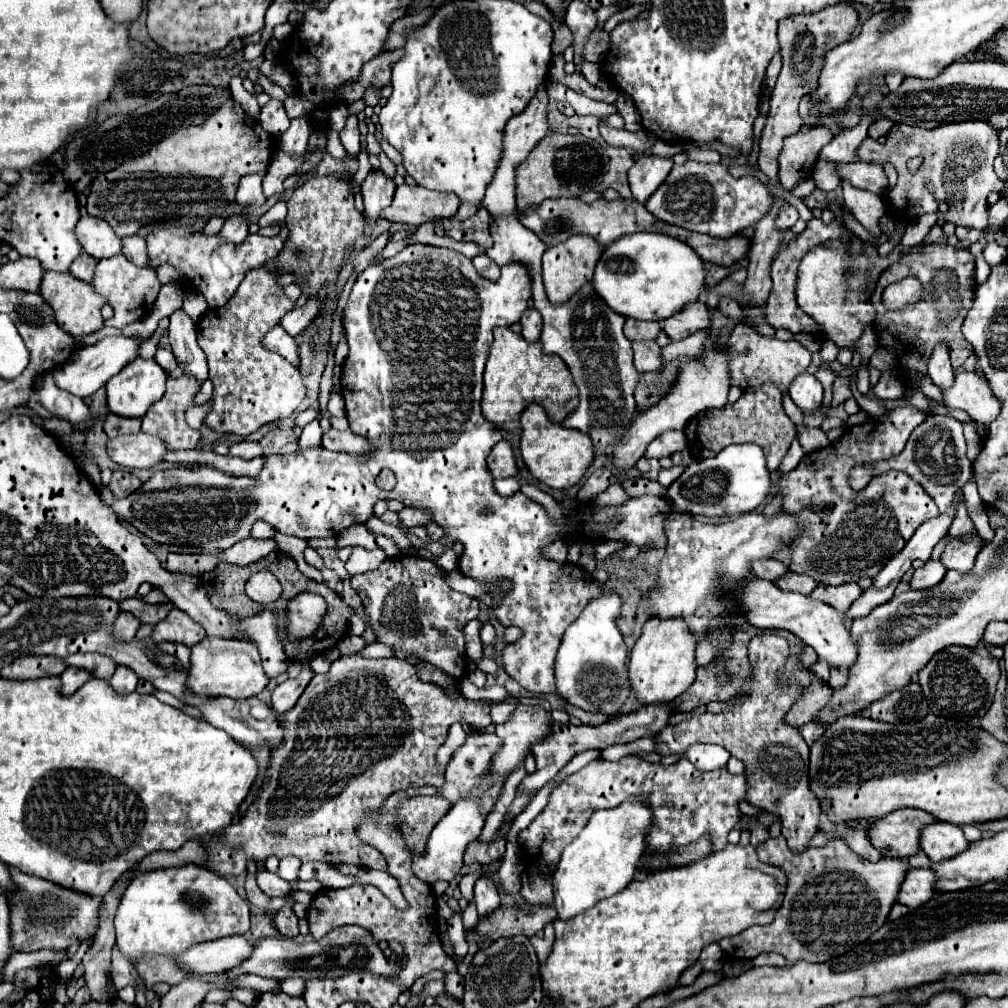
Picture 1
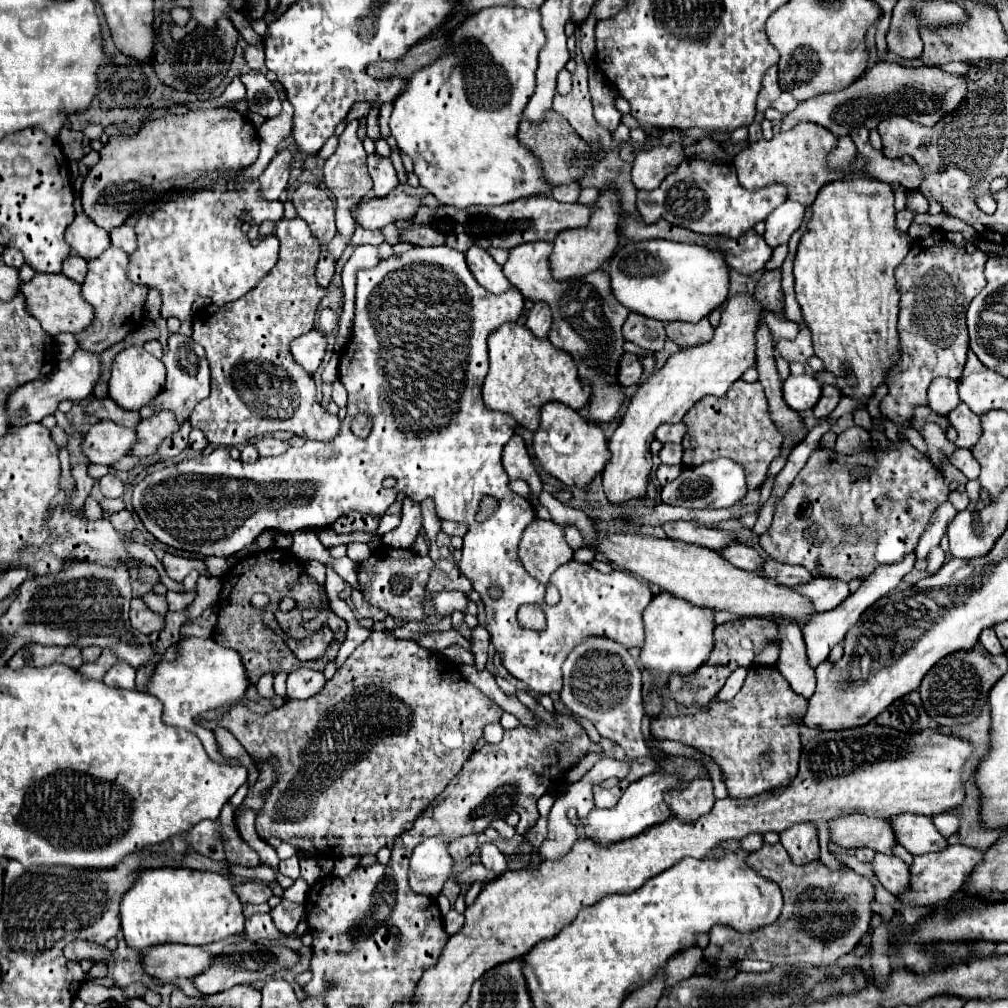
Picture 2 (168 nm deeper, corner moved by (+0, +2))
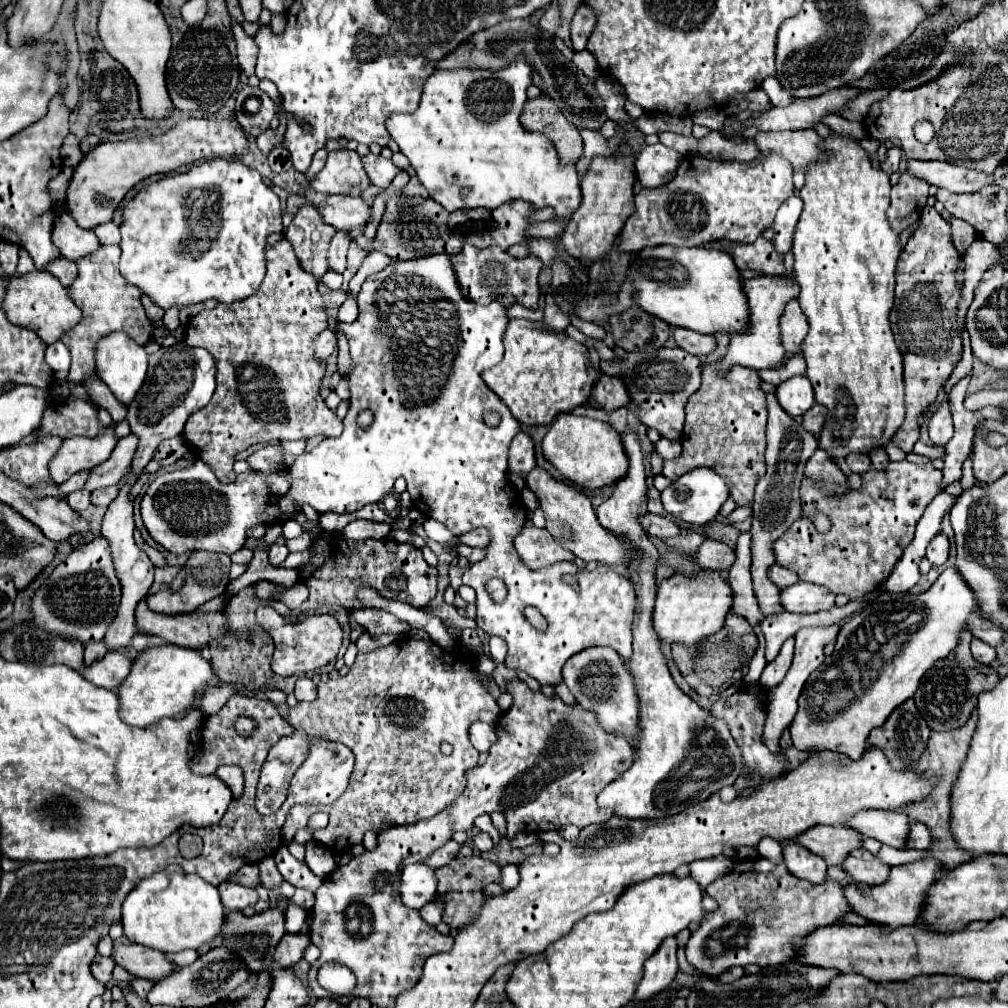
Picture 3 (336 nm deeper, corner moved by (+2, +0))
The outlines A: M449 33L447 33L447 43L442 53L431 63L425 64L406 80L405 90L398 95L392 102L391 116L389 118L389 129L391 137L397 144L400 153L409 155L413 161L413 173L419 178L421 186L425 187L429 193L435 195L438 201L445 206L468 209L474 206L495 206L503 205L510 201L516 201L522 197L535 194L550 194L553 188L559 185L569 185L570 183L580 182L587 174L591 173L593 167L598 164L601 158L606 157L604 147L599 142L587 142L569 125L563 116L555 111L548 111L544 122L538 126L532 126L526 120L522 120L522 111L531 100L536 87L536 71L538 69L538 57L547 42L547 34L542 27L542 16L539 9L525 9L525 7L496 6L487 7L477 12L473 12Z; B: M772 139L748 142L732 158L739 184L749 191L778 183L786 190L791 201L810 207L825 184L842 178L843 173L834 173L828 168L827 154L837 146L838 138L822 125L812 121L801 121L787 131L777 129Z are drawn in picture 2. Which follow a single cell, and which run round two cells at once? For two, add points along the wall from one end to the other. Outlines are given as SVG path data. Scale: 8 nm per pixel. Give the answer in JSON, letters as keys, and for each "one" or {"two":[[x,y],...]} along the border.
{"A":{"two":[[521,119],[517,127],[516,139],[540,163],[541,181],[546,185],[554,187]]},"B":"one"}

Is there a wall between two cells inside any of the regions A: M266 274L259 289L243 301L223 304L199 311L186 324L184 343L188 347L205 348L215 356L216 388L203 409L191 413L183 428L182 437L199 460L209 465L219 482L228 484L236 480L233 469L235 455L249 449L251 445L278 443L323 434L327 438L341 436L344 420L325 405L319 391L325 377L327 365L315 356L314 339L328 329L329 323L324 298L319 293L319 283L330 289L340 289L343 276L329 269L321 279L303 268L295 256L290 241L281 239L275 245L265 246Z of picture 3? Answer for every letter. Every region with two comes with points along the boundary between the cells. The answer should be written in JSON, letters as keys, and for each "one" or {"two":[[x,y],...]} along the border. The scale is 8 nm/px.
{"A":"one"}

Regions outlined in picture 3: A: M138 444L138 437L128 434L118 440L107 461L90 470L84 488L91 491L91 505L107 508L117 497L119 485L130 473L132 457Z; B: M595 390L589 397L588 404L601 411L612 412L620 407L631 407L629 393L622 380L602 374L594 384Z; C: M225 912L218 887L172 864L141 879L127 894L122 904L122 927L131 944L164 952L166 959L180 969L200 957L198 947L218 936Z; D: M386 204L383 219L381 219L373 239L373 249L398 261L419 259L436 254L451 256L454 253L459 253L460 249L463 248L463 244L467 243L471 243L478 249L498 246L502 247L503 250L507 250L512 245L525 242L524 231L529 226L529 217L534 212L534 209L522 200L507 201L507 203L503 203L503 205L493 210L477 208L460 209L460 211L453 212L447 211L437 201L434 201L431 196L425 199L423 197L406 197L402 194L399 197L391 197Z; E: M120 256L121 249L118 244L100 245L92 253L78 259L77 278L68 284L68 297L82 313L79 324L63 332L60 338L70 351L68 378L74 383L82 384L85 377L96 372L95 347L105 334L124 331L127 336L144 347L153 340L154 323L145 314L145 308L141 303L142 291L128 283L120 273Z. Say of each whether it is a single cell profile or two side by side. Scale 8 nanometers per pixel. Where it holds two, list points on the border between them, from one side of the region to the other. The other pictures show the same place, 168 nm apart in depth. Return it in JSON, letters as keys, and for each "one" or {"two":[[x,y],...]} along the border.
{"A":{"two":[[118,485],[102,486],[91,492]]},"B":"one","C":{"two":[[196,949],[187,948],[180,951],[166,951],[164,953]]},"D":"one","E":"one"}

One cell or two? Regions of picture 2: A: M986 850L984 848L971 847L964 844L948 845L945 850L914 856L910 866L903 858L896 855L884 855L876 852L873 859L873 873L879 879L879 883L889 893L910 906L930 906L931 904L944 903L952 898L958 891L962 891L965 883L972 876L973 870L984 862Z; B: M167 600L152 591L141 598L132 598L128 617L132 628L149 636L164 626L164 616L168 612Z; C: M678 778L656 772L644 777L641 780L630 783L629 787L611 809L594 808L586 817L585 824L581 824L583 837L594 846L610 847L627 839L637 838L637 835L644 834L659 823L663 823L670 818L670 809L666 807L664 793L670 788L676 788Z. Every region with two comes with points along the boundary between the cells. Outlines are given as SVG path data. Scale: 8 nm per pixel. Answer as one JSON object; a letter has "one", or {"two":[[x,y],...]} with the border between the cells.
{"A":{"two":[[910,866],[911,883],[905,893],[897,896]]},"B":{"two":[[141,598],[151,610],[163,616]]},"C":"one"}

